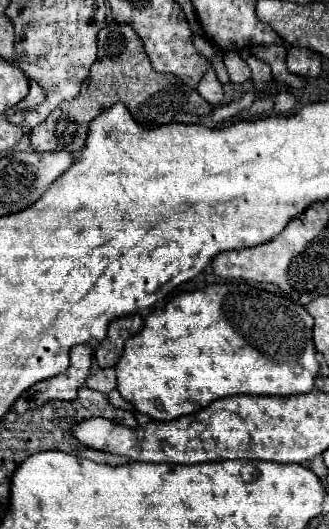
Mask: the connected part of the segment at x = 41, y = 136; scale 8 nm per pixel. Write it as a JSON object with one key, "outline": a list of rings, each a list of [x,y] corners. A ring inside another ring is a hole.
{"outline":[[[110,22],[98,34],[98,58],[90,68],[90,76],[84,82],[80,94],[68,102],[62,102],[52,114],[30,132],[30,144],[38,152],[68,150],[80,152],[88,138],[90,122],[112,104],[122,102],[136,122],[144,126],[162,126],[174,122],[174,116],[180,112],[192,114],[210,114],[212,104],[206,102],[196,90],[182,82],[180,76],[160,74],[152,70],[152,62],[144,52],[142,40],[136,36],[136,30],[130,24]]]}

